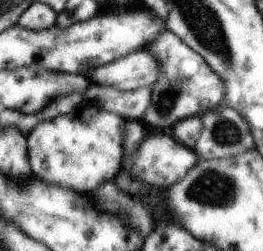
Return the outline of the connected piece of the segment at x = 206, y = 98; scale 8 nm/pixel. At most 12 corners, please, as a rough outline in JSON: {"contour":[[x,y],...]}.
{"contour":[[171,30],[143,119],[159,129],[223,105],[226,87]]}

